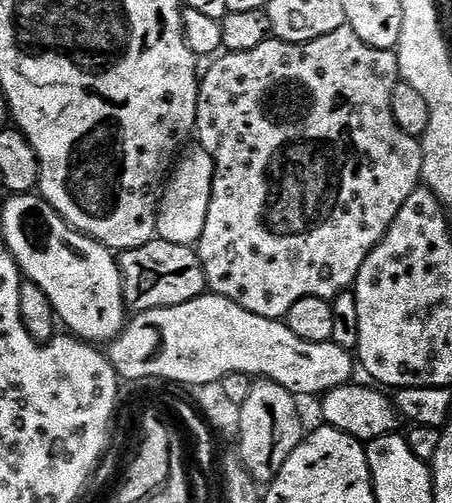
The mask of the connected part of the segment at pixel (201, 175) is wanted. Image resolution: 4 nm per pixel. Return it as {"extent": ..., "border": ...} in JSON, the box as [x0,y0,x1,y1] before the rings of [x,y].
{"extent":[157,147,213,245],"border":[[[186,147],[180,153],[171,175],[163,185],[157,206],[157,236],[167,242],[196,245],[207,222],[207,206],[211,206],[213,159],[206,148]]]}

